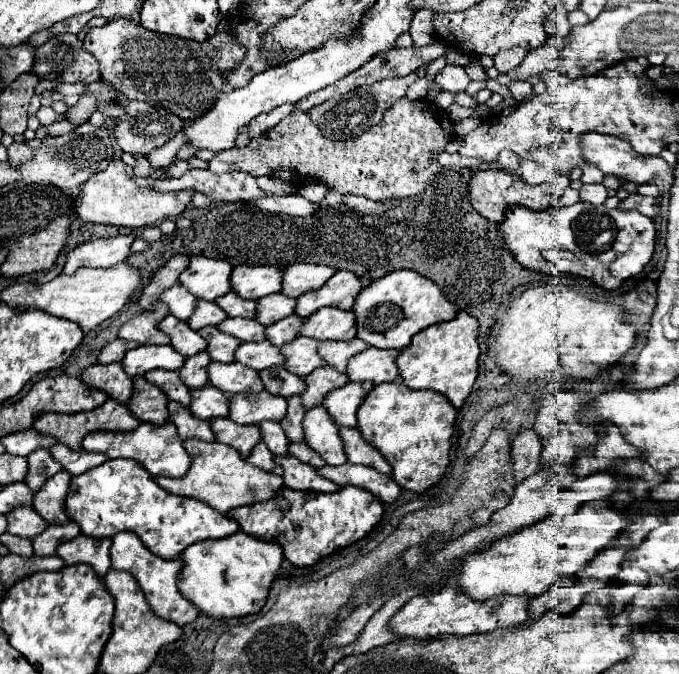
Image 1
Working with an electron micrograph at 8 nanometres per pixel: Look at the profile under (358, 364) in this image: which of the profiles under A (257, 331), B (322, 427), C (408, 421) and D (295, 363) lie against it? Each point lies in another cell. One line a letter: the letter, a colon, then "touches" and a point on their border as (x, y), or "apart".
A: apart
B: apart
C: touches (386, 382)
D: apart

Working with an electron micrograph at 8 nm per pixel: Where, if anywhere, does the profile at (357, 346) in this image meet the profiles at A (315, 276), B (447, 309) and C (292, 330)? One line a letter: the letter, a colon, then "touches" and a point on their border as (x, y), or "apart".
A: apart
B: touches (363, 340)
C: apart

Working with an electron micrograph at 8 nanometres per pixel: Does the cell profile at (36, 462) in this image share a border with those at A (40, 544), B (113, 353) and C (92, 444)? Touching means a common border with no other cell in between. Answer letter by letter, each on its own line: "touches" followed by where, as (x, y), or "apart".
A: apart
B: apart
C: apart

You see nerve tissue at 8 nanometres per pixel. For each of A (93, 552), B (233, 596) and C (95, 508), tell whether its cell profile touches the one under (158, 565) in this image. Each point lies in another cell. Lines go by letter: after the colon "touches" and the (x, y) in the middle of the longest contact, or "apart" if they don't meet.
A: touches (109, 552)
B: touches (181, 592)
C: touches (144, 544)

